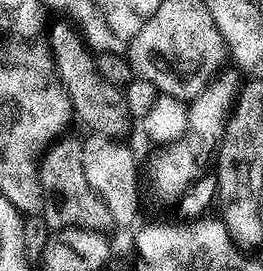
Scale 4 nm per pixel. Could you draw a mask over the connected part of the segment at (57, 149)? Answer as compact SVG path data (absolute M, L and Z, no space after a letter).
M62 139L51 146L41 158L39 164L39 181L41 182L41 190L43 191L43 210L42 217L51 230L61 228L84 228L93 232L110 233L115 228L113 222L113 214L109 214L109 206L105 206L105 202L101 202L101 198L97 198L97 194L93 190L93 186L89 186L89 182L85 179L85 169L81 166L81 147L80 141Z

